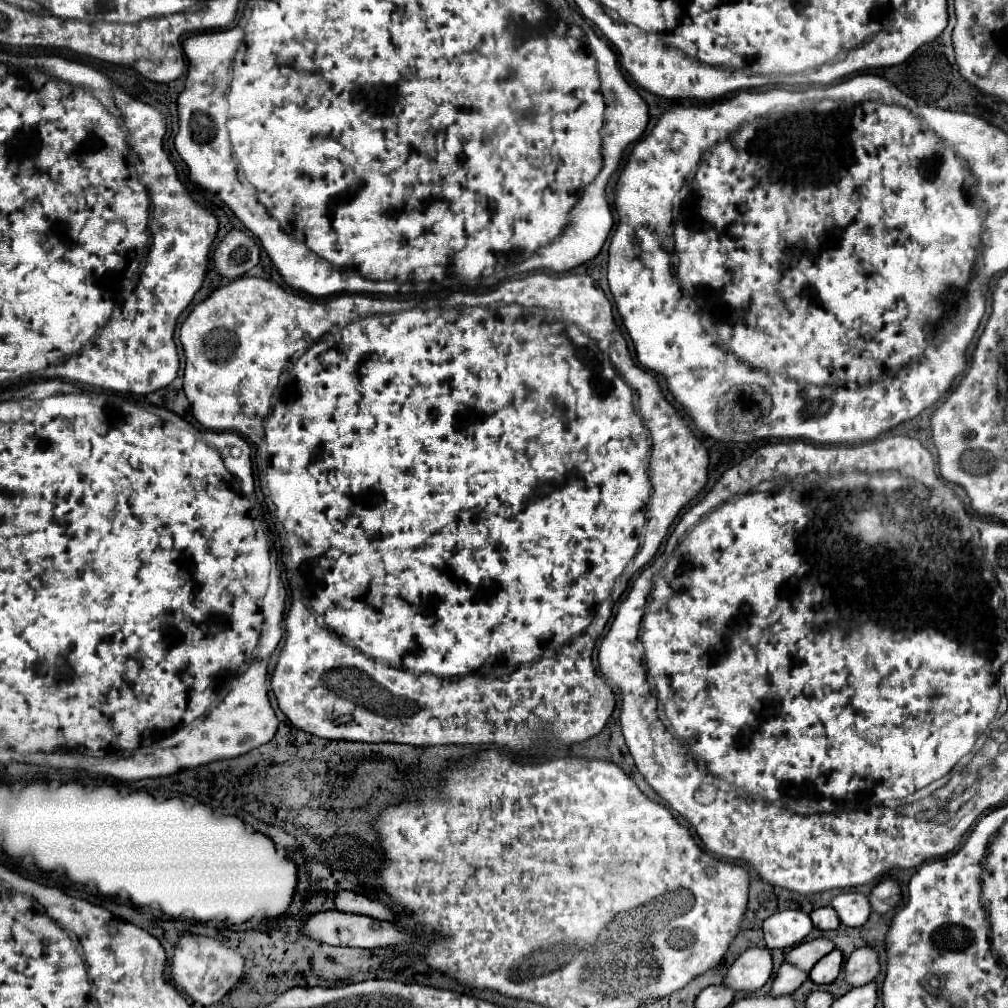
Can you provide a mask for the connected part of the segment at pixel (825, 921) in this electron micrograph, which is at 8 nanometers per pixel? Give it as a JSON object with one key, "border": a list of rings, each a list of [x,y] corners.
{"border":[[[831,906],[817,908],[809,916],[811,916],[815,928],[819,928],[819,930],[835,930],[839,926],[839,918],[835,916],[835,910],[831,910]]]}

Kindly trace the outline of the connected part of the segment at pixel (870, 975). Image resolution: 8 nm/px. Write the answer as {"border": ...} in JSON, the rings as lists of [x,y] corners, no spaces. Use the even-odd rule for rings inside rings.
{"border":[[[871,946],[857,948],[845,962],[845,974],[847,974],[845,980],[851,986],[863,986],[875,980],[875,976],[879,974],[879,956],[875,948]]]}

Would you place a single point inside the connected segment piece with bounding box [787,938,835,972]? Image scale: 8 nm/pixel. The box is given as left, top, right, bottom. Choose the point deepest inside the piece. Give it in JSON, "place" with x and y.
{"place":[805,955]}

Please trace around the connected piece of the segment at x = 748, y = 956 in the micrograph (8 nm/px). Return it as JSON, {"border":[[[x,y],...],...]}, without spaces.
{"border":[[[767,948],[745,950],[729,968],[725,976],[725,986],[735,992],[755,992],[759,990],[773,972],[773,956]]]}

